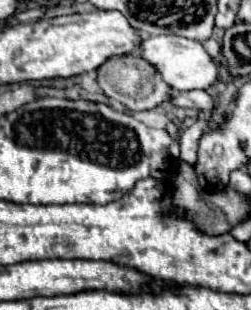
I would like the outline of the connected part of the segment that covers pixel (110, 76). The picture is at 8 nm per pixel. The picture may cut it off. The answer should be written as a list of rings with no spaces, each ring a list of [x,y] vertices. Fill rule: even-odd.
[[[123,55],[123,57],[109,59],[105,65],[101,65],[97,81],[99,81],[99,85],[101,85],[101,89],[105,91],[107,97],[121,101],[131,111],[153,109],[157,105],[167,103],[169,95],[171,95],[171,87],[161,81],[161,75],[147,61],[141,61],[133,55]]]

